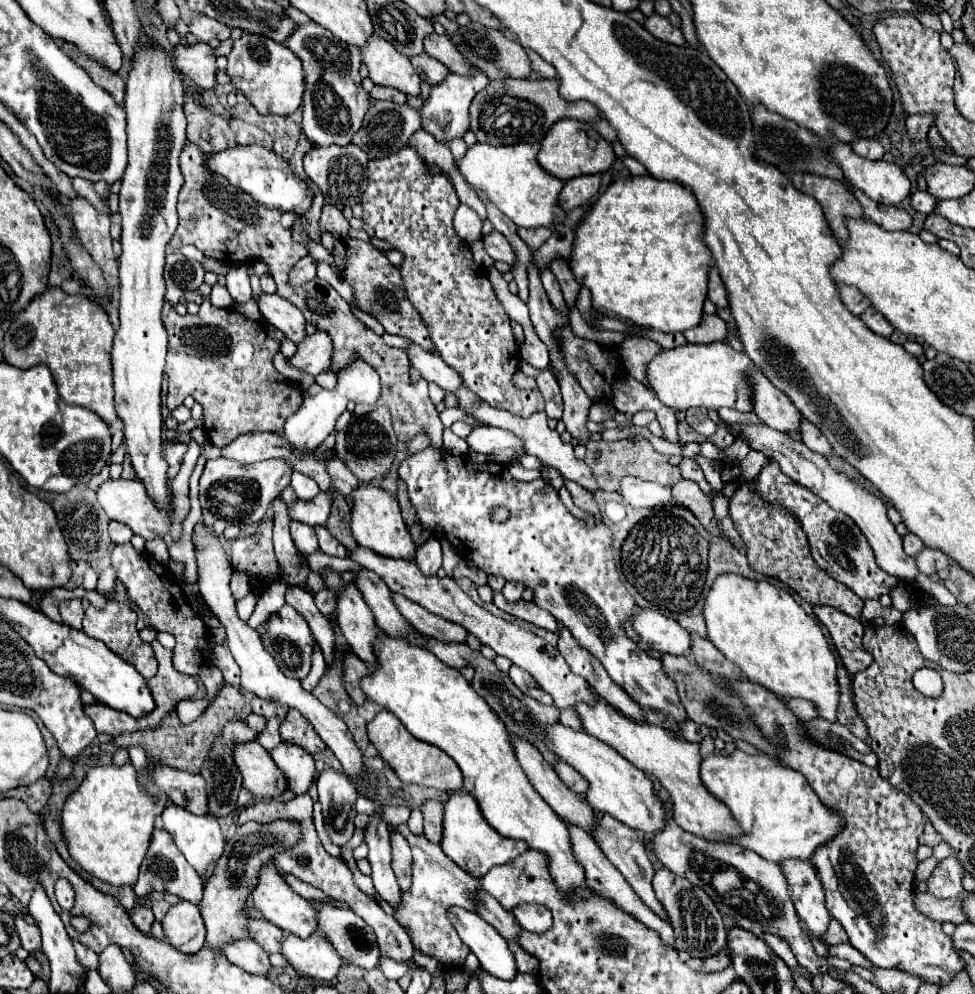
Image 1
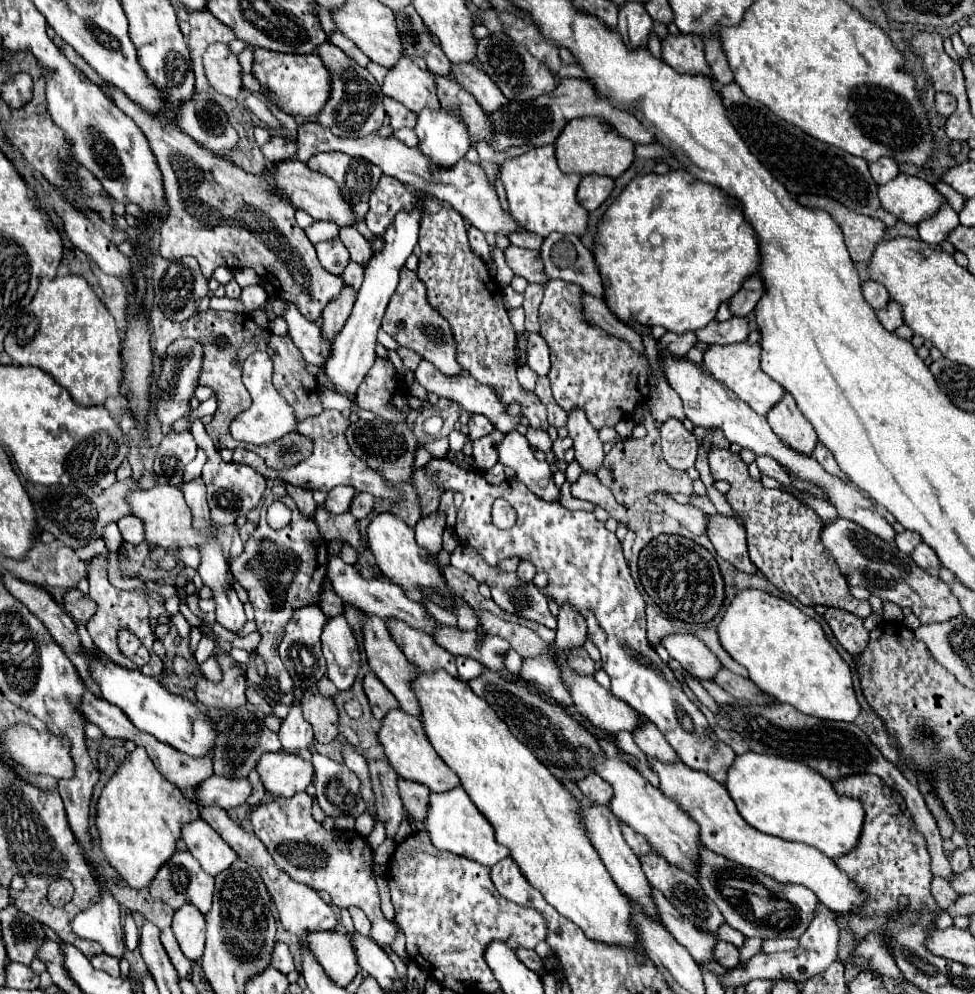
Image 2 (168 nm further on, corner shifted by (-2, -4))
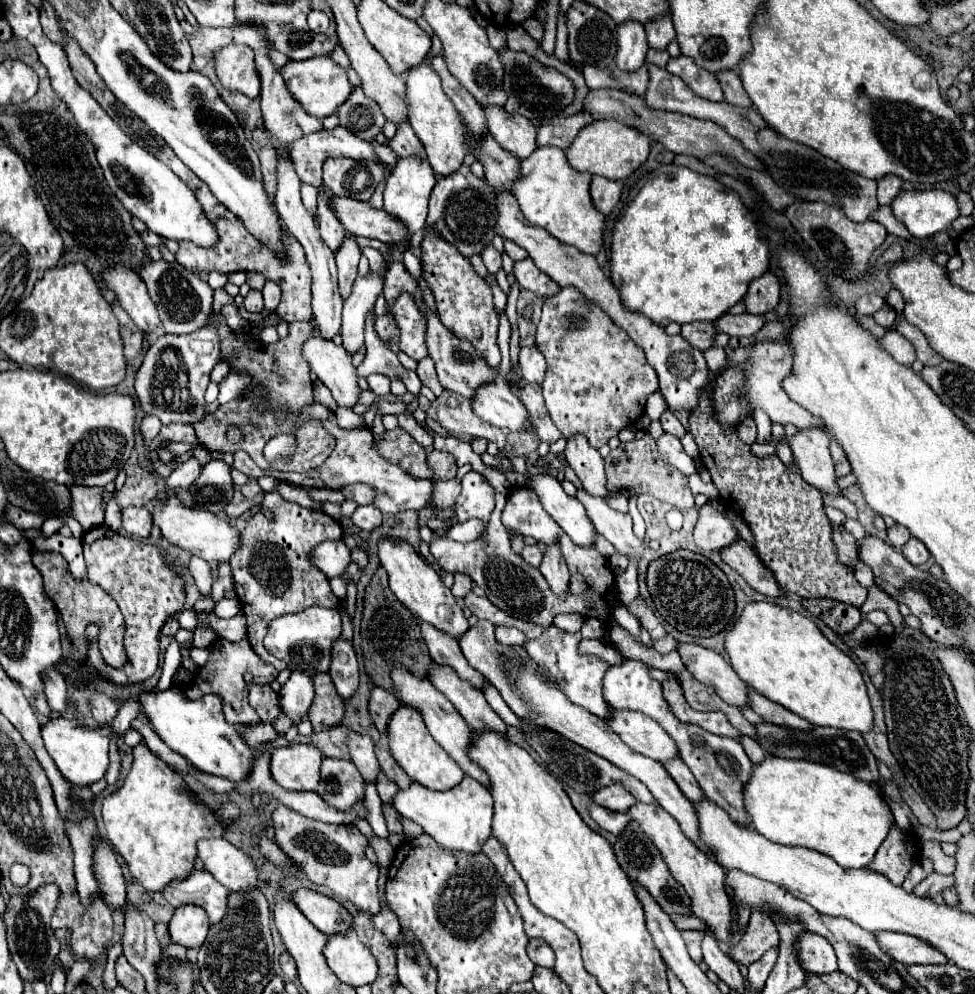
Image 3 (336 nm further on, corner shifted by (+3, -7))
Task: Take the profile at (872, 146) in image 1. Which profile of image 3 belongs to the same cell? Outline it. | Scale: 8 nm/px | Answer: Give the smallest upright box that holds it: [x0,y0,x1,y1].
[878,176,902,204]

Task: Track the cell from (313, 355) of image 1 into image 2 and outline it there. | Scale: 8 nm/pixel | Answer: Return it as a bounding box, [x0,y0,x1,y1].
[321,285,355,343]

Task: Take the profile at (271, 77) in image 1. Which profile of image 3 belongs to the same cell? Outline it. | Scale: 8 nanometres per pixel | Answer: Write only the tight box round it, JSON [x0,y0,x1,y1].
[282,56,352,118]

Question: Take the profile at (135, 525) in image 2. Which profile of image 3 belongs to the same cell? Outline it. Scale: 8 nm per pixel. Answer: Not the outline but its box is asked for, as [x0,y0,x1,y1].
[122,506,152,538]

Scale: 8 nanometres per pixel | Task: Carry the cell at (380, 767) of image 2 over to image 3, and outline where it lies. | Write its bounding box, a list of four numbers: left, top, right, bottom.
[346,732,378,780]

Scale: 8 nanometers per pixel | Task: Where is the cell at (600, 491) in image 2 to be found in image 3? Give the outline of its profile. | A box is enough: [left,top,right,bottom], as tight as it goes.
[576,490,646,562]

